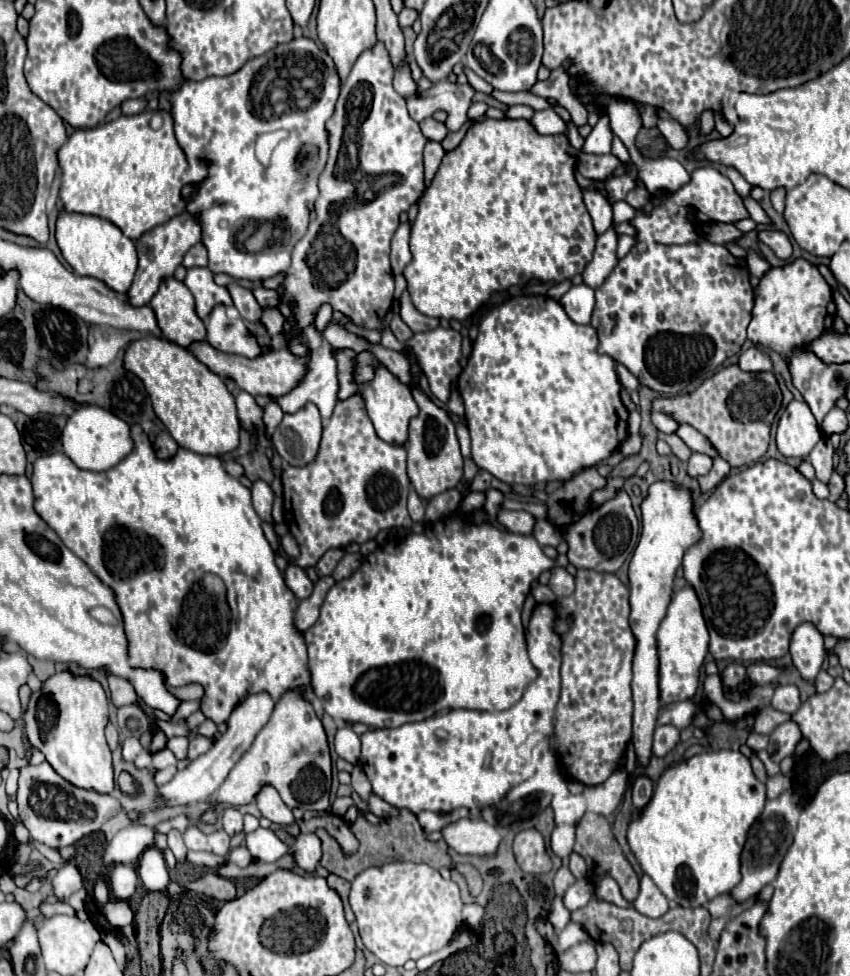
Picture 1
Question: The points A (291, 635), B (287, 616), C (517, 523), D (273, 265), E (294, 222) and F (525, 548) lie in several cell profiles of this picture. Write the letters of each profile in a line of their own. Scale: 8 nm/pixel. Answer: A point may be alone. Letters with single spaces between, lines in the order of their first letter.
A B
C
D E
F

